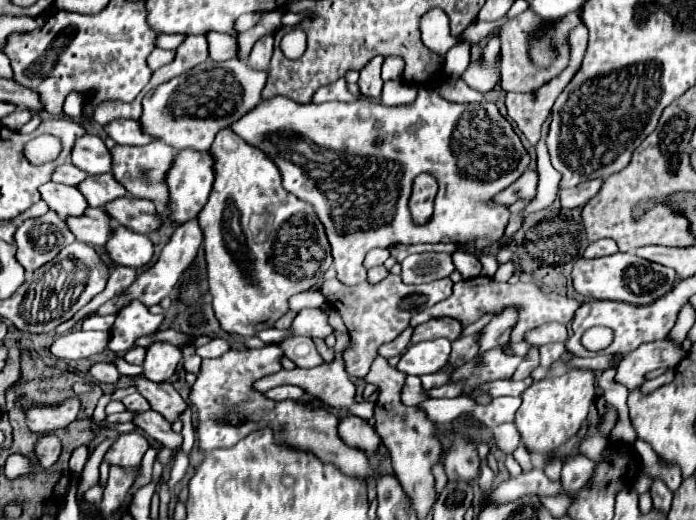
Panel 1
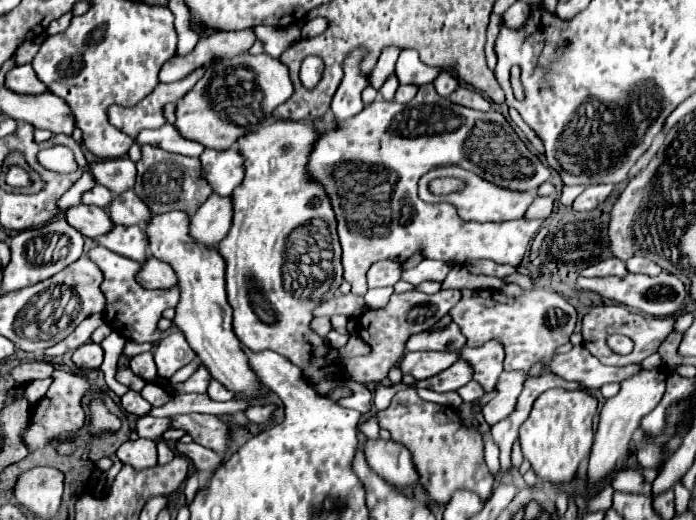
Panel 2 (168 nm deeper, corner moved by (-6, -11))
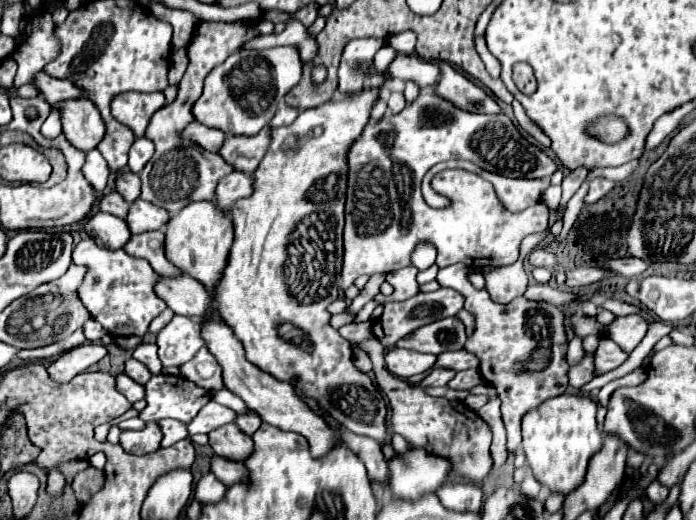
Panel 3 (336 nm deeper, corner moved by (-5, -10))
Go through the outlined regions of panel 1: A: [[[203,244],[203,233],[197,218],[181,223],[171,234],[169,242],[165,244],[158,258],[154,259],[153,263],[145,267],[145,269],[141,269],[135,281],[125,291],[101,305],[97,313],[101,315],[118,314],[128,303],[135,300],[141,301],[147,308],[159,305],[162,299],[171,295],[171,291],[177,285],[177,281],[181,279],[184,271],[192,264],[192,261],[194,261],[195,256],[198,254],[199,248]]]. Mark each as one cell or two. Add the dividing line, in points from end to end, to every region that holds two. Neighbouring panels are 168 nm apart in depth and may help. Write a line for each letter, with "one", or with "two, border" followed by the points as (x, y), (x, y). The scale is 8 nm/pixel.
A: one

